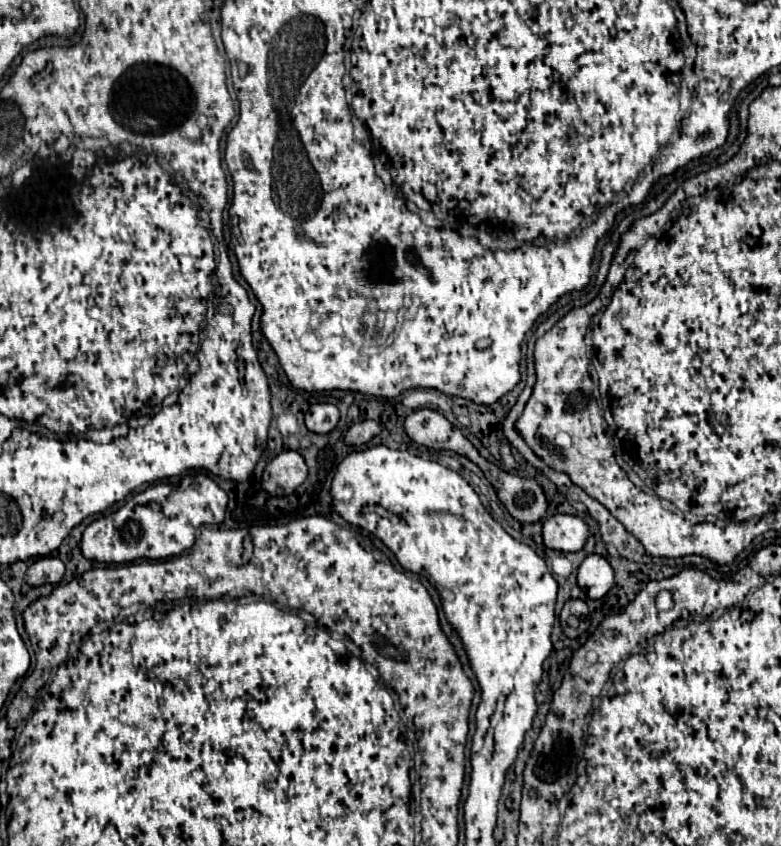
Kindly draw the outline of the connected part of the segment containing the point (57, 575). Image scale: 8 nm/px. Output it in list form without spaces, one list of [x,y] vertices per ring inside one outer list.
[[[41,558],[33,566],[29,566],[25,574],[25,582],[29,586],[43,586],[43,584],[59,584],[65,574],[65,566],[59,558]]]

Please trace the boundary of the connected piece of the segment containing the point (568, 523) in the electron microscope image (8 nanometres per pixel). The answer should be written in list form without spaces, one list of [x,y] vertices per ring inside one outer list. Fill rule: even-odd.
[[[557,514],[543,524],[543,544],[559,552],[579,552],[589,536],[589,528],[583,518],[571,514]]]

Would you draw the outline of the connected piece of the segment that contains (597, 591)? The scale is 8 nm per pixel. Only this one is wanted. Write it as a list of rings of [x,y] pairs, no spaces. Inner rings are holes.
[[[597,554],[587,556],[579,566],[577,584],[587,594],[587,598],[591,598],[591,600],[603,598],[609,592],[609,588],[613,586],[611,564],[603,556],[597,556]]]

